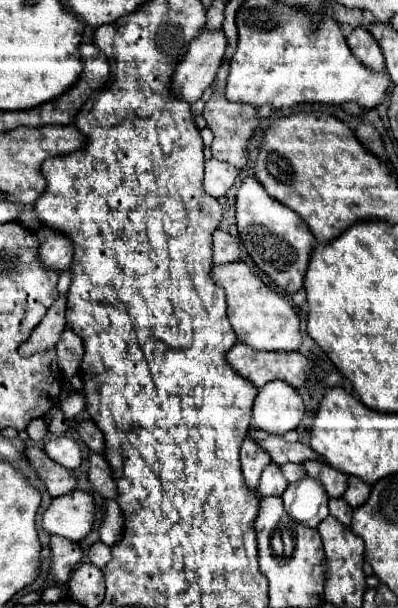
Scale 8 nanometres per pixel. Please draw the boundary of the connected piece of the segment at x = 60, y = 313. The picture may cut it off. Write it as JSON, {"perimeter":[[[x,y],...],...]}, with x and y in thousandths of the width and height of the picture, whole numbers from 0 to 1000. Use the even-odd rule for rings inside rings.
{"perimeter":[[[148,487],[138,493],[138,500],[118,510],[108,530],[78,549],[73,563],[63,563],[63,569],[53,576],[68,576],[68,582],[88,582],[88,579],[113,579],[118,572],[133,572],[143,566],[153,546],[168,536],[163,500],[168,500],[168,490],[163,487]]]}

